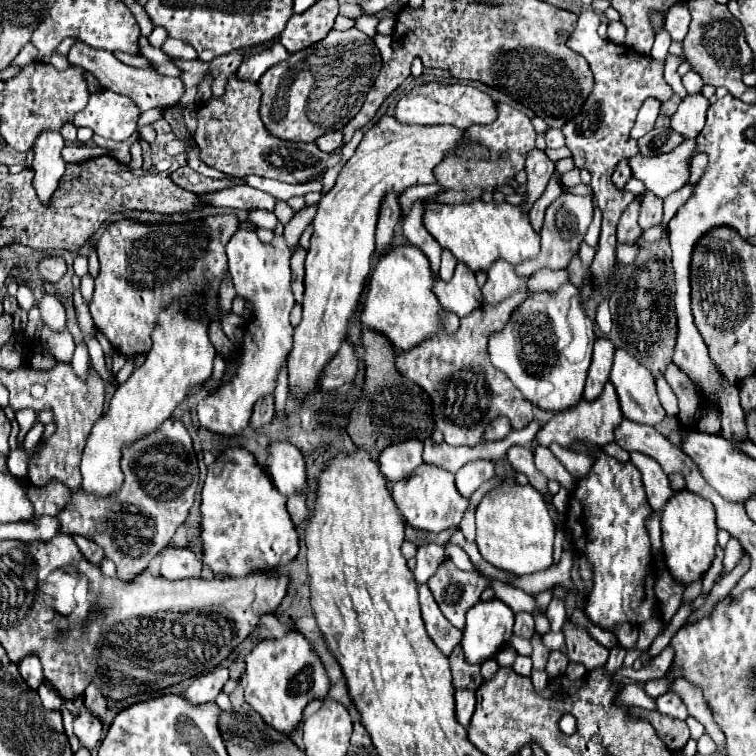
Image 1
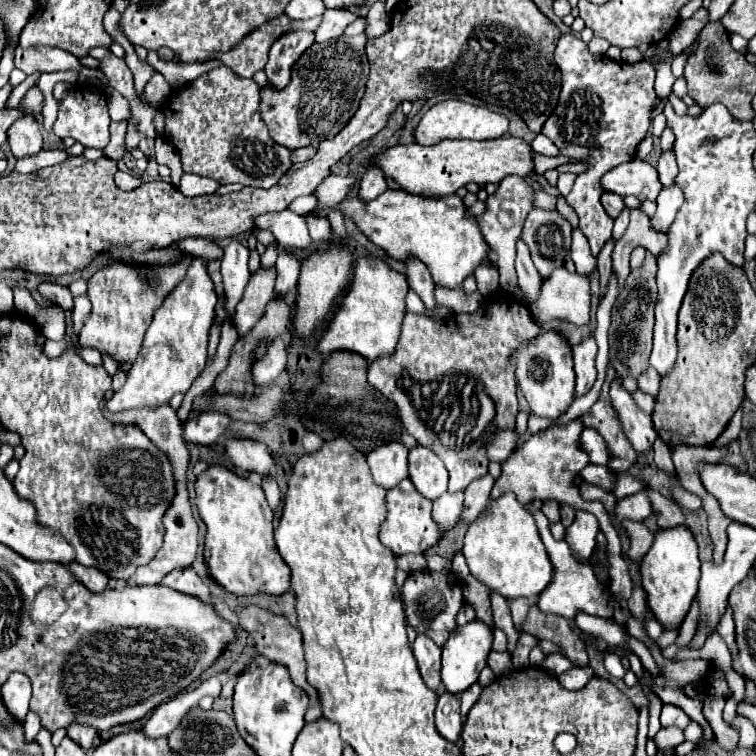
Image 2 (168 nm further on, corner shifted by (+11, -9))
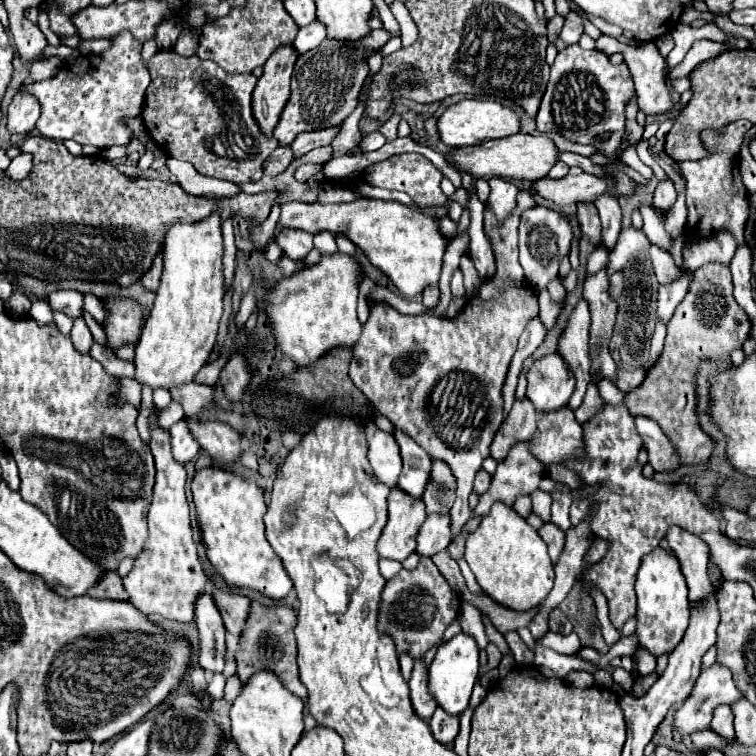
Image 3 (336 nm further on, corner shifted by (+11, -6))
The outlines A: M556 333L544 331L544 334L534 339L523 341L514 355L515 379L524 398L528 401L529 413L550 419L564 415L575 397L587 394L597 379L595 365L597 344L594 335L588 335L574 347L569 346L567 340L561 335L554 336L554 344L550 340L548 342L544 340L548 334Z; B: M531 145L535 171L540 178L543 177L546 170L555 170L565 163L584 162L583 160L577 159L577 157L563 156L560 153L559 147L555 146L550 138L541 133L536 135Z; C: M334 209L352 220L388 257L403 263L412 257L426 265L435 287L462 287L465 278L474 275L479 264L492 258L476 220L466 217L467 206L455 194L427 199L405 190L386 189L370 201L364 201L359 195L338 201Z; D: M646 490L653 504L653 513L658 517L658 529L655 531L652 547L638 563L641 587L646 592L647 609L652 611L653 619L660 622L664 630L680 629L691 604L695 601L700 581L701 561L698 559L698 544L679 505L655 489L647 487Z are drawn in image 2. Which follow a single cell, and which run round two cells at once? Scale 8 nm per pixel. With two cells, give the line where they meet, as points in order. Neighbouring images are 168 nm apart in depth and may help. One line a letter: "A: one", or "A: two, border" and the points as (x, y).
A: two, border (571, 347), (574, 372), (575, 396)
B: two, border (533, 151), (547, 156), (560, 155)
C: one
D: two, border (687, 527), (677, 525), (673, 528), (658, 529)

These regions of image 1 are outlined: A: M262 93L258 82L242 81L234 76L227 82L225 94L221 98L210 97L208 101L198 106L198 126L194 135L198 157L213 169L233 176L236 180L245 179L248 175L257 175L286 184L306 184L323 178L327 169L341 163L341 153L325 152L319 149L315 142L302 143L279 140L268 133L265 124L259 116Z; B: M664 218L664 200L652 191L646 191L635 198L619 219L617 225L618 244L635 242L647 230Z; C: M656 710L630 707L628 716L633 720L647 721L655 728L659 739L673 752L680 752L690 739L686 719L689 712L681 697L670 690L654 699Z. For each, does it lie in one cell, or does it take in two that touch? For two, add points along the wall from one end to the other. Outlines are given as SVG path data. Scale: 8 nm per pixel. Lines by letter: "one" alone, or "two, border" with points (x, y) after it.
A: one
B: two, border (644, 193), (640, 202), (637, 219), (639, 226), (643, 230)
C: two, border (655, 710), (670, 716), (685, 721)

